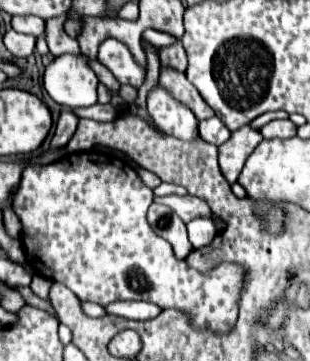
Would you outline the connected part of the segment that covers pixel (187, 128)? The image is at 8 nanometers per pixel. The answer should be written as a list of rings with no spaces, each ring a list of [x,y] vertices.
[[[155,85],[147,95],[147,109],[153,121],[167,133],[181,141],[197,141],[197,117],[189,107],[183,103],[177,103],[169,91],[165,91],[161,85]]]

